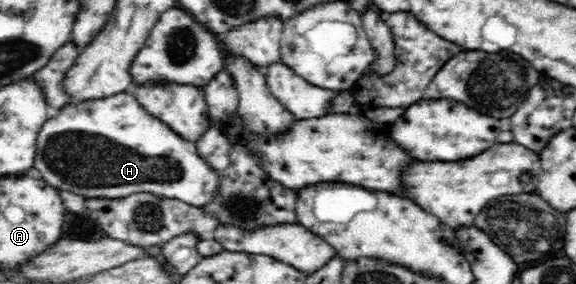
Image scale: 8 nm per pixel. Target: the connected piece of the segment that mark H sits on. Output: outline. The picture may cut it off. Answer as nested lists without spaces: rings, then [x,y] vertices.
[[[120,92],[102,99],[69,103],[55,118],[47,119],[38,132],[34,160],[34,168],[41,178],[53,188],[69,190],[86,198],[123,199],[123,196],[133,195],[133,192],[152,192],[195,207],[203,208],[211,204],[219,190],[220,176],[217,171],[200,156],[195,143],[181,138],[167,124],[147,114],[135,98]]]

